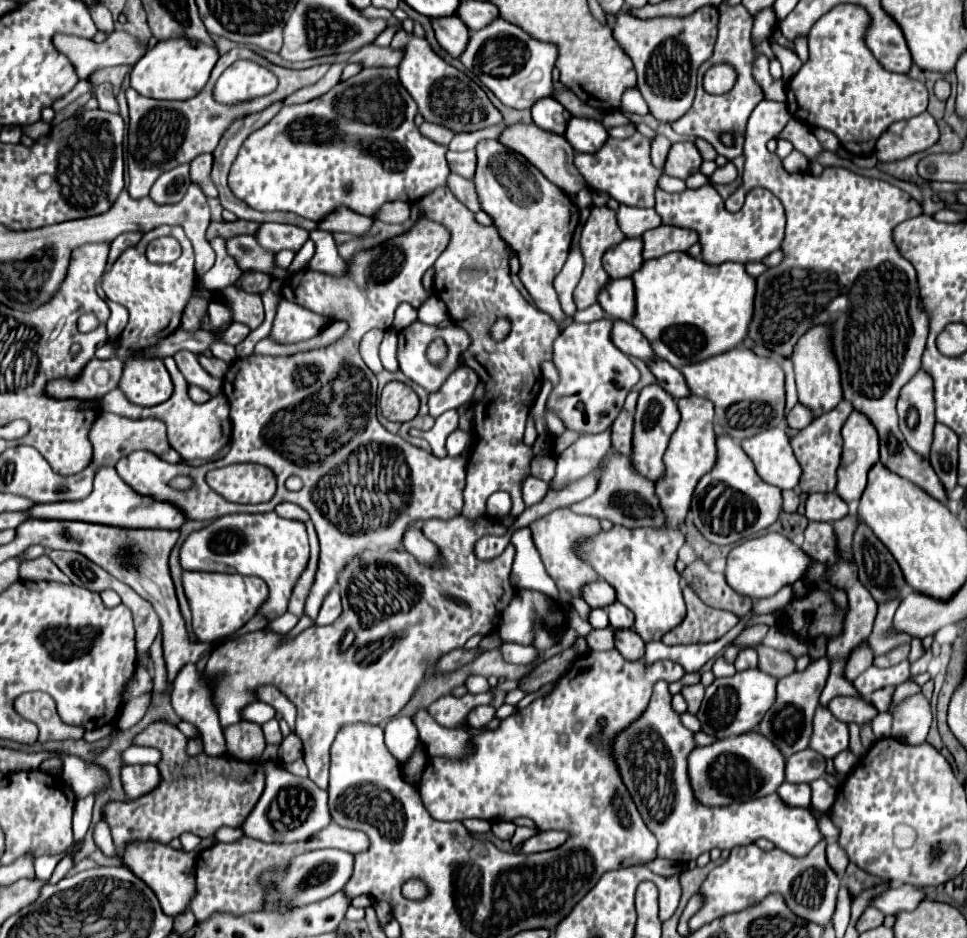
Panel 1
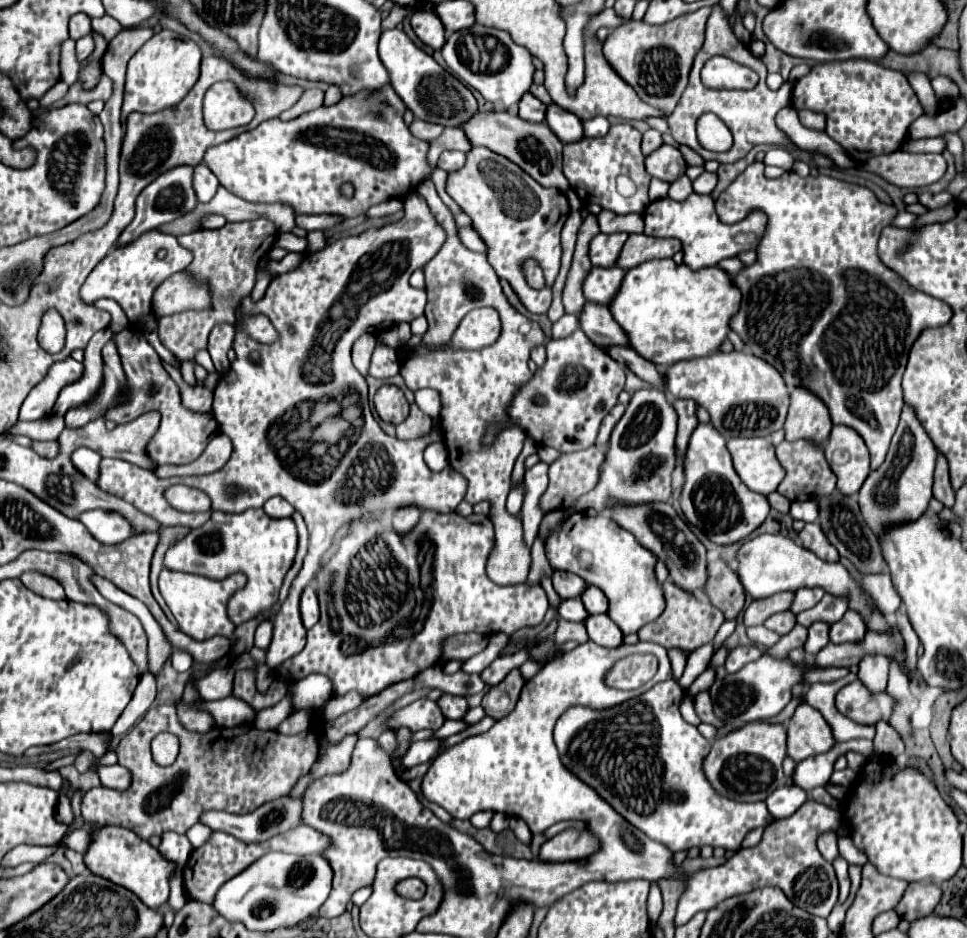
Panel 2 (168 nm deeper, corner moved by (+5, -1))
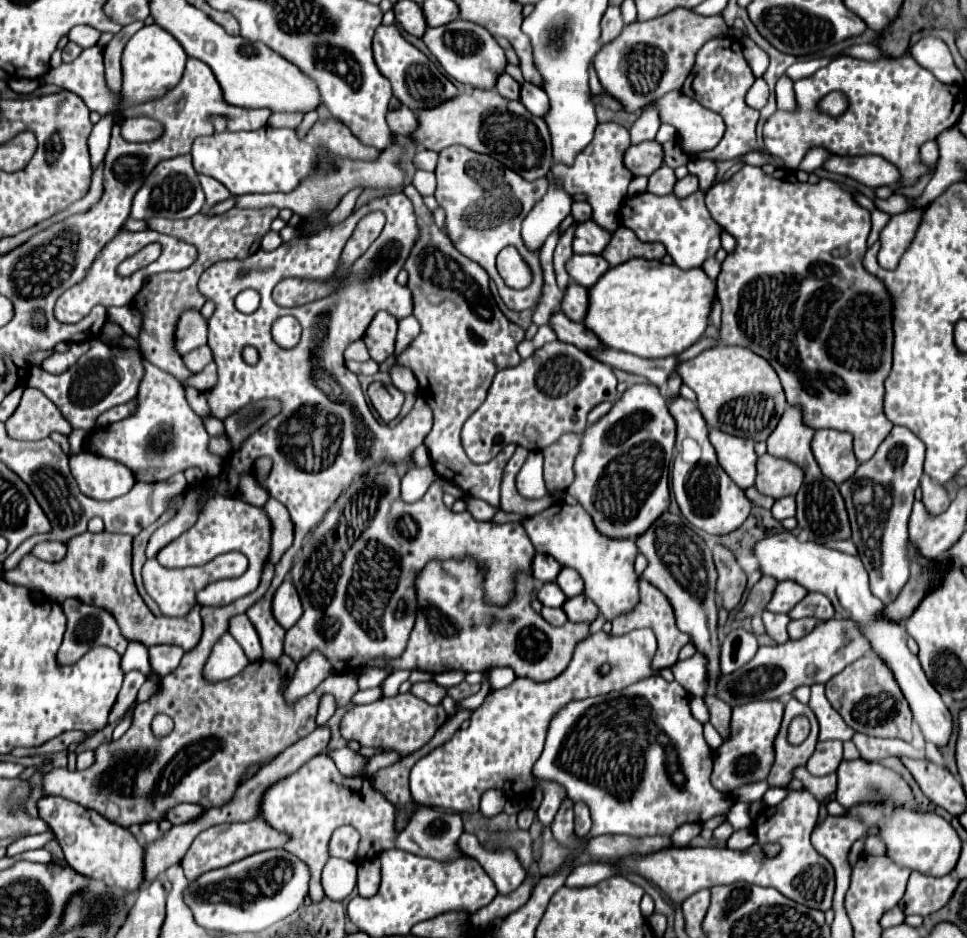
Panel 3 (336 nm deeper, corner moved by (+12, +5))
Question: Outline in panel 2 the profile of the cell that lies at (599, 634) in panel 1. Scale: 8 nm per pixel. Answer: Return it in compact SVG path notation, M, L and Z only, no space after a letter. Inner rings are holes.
M559 619L559 627L555 633L555 641L561 645L565 641L577 641L577 643L587 643L589 635L587 629L583 627L583 623L571 623L571 621L563 621Z

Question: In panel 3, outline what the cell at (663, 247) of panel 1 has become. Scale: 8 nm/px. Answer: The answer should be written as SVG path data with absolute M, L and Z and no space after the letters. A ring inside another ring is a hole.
M618 227L618 231L612 235L608 247L602 253L602 257L612 267L622 265L636 257L642 257L648 261L652 259L660 261L664 255L666 255L666 249L660 243L640 243L640 239L634 233L630 233L630 229L624 229L624 227Z

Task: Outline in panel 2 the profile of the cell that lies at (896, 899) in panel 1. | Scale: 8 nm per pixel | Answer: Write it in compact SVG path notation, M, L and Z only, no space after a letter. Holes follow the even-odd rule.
M909 883L901 901L895 907L895 913L905 919L919 919L929 915L941 899L941 889L937 885L923 885L923 883Z

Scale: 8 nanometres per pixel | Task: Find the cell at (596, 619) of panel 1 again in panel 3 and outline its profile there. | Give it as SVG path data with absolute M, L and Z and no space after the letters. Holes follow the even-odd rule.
M544 583L538 589L538 599L546 607L562 607L566 601L566 595L560 591L560 587L556 583Z

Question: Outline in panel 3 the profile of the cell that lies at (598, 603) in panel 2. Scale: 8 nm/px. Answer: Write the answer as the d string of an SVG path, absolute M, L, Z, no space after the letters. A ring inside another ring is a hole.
M562 567L560 569L560 573L556 577L556 583L564 591L566 597L576 597L576 595L584 593L584 589L582 589L584 583L580 581L580 575L574 569L570 569L570 567Z

